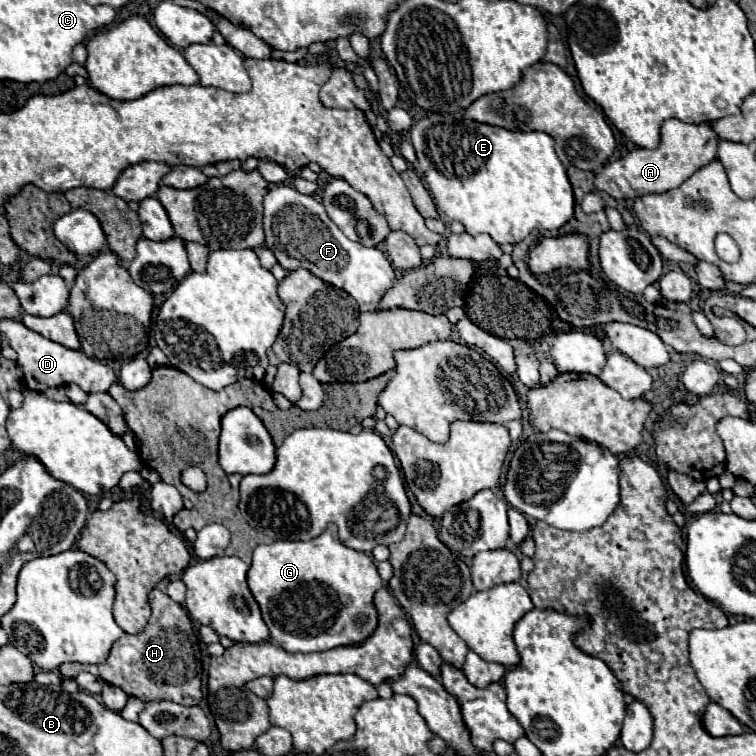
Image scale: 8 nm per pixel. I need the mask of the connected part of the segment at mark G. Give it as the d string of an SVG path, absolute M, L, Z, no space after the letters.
M334 523L310 541L258 545L248 571L248 587L262 609L272 641L288 653L318 653L366 641L378 627L374 593L382 585L372 557L342 545Z

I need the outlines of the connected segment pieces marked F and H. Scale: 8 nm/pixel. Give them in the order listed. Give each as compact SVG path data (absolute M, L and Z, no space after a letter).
M278 185L268 191L264 199L264 233L264 245L274 251L278 263L286 271L306 267L310 273L326 279L326 283L344 289L358 301L360 307L376 307L384 293L396 283L394 267L384 251L350 241L330 221L320 201L298 193L294 187Z
M152 589L148 595L152 603L152 617L144 631L136 635L122 635L114 643L110 657L102 665L82 665L64 663L60 673L74 679L80 671L88 671L110 685L120 687L126 695L138 697L140 701L150 699L170 699L182 705L198 705L204 697L202 693L202 653L200 639L192 625L186 605L172 601L164 591Z

